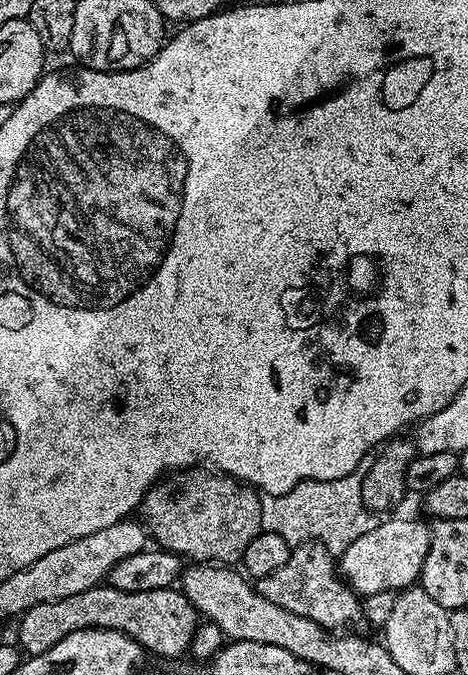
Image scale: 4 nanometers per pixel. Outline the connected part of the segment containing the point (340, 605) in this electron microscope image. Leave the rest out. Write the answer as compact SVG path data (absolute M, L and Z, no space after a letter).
M321 544L295 545L286 566L282 566L282 570L274 570L274 574L266 574L266 578L256 580L254 587L257 592L262 594L262 598L266 598L302 618L310 618L329 630L343 629L343 624L352 624L356 619L359 621L362 616L361 597L341 579L334 567L333 553L329 552L327 548L323 548Z

